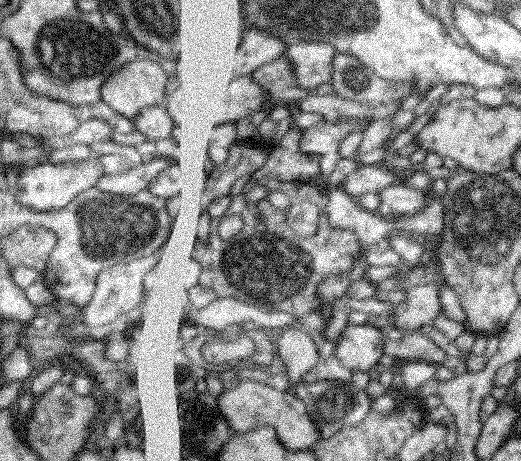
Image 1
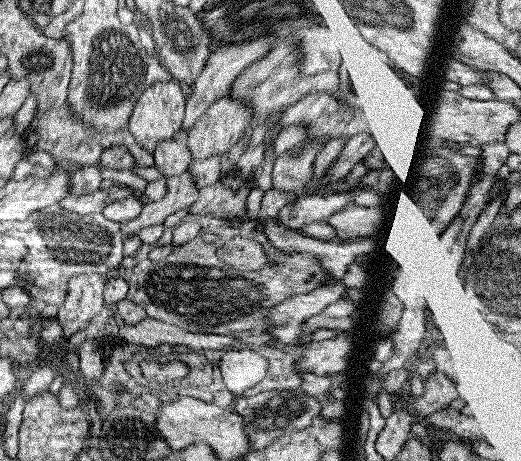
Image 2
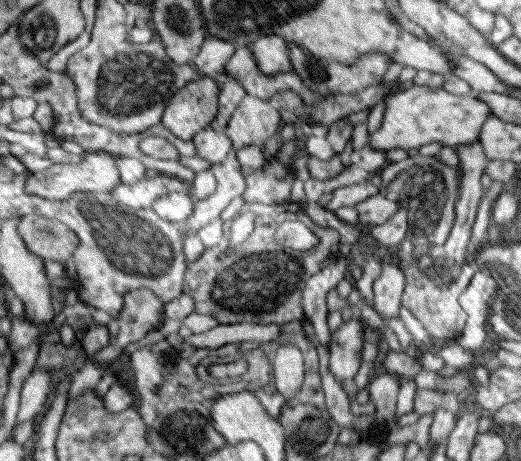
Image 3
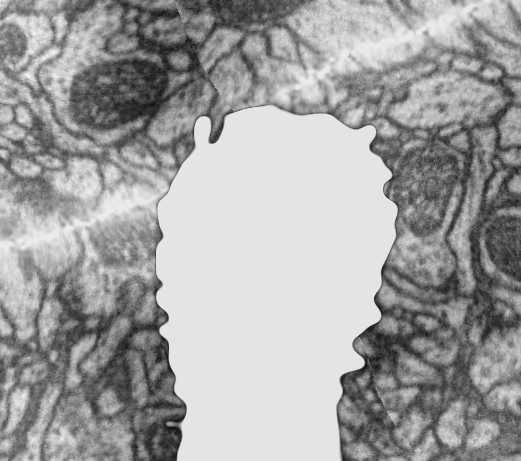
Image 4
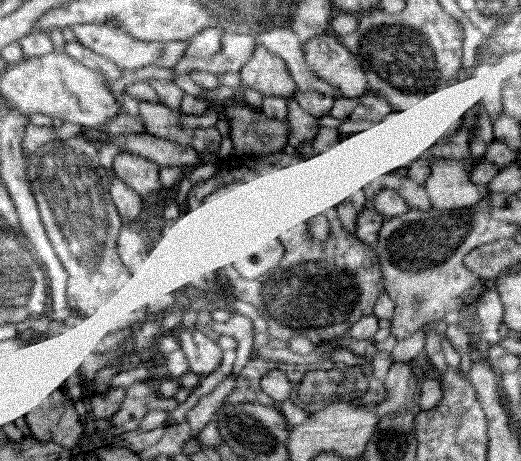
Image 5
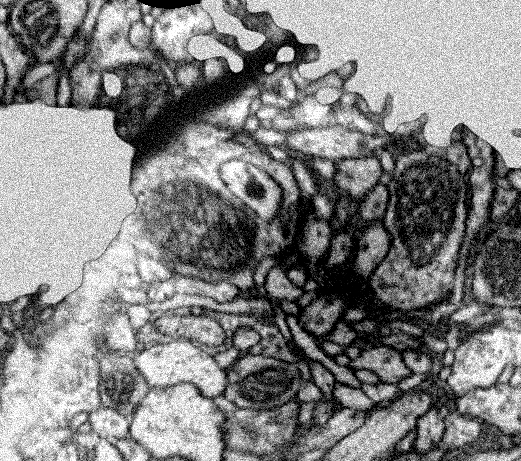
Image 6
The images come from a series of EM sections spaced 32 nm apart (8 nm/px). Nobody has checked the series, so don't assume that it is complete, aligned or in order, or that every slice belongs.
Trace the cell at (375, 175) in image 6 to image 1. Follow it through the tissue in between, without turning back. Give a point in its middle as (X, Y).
(400, 200)

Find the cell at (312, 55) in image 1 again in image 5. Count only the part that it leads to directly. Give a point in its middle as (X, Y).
(209, 43)

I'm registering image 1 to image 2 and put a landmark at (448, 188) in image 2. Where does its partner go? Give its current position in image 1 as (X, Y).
(519, 217)

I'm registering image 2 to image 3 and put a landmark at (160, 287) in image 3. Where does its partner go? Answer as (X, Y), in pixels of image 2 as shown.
(100, 272)

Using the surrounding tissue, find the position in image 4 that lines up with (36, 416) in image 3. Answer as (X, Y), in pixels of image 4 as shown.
(25, 422)

